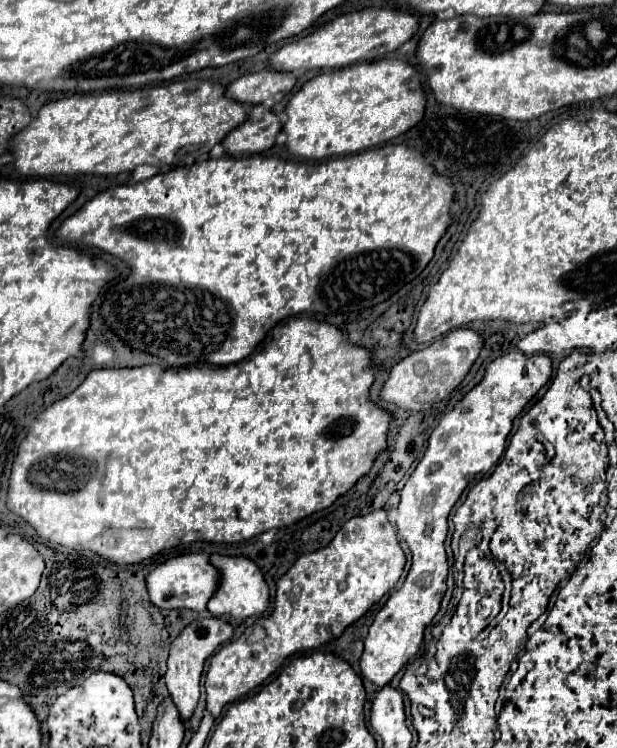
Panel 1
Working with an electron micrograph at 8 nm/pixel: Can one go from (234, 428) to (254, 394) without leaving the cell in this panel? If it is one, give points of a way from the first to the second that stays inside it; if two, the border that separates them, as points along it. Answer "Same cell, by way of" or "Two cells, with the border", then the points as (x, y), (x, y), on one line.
Same cell, by way of (239, 409)

